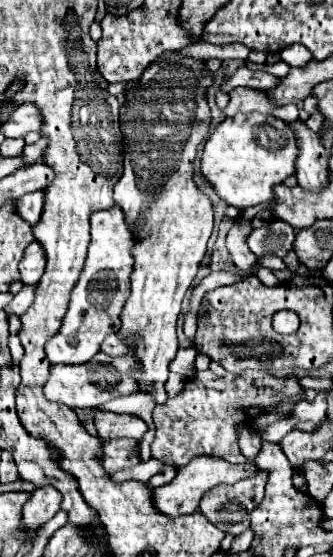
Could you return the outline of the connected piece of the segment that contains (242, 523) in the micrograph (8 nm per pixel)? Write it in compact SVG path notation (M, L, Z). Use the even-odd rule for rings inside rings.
M258 468L258 474L246 480L240 480L236 484L218 484L212 490L208 490L200 500L200 512L216 526L224 526L226 534L242 534L250 526L250 512L262 502L264 498L264 486L268 482L268 470Z

